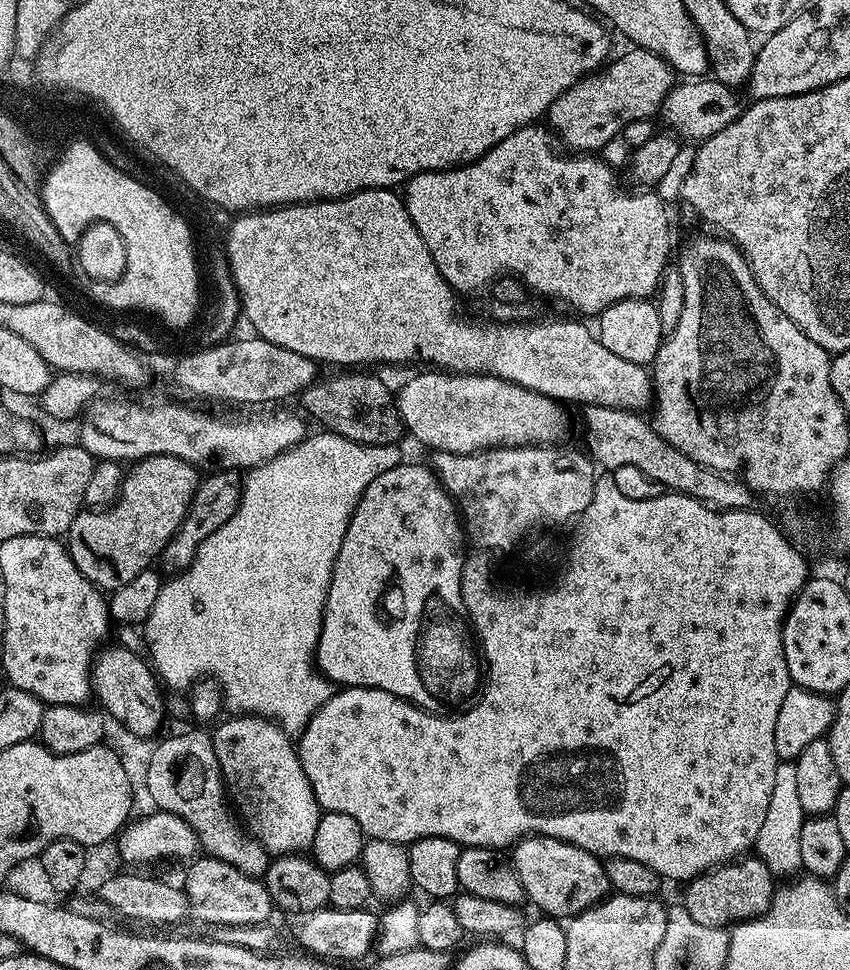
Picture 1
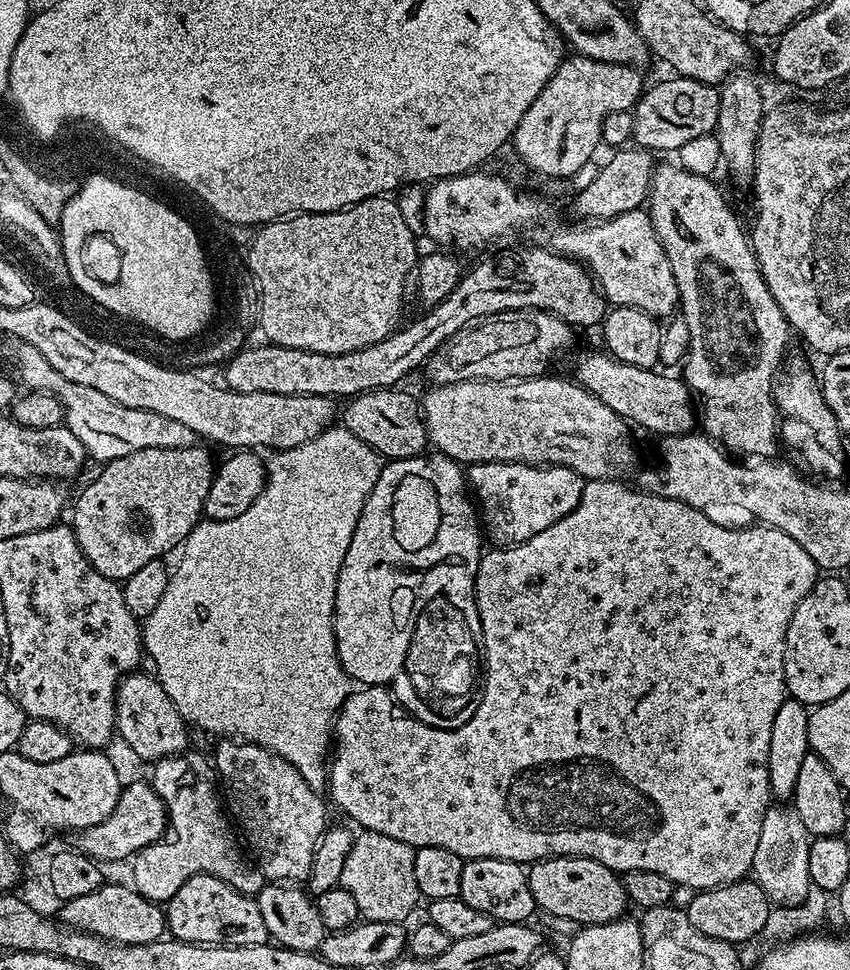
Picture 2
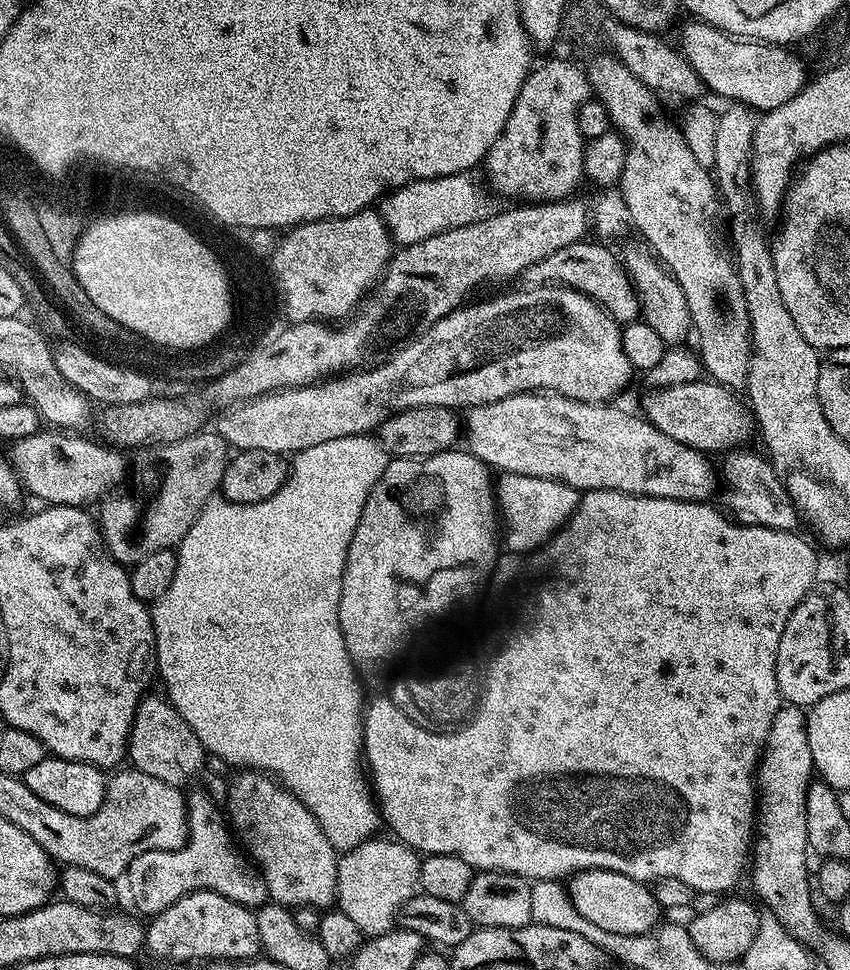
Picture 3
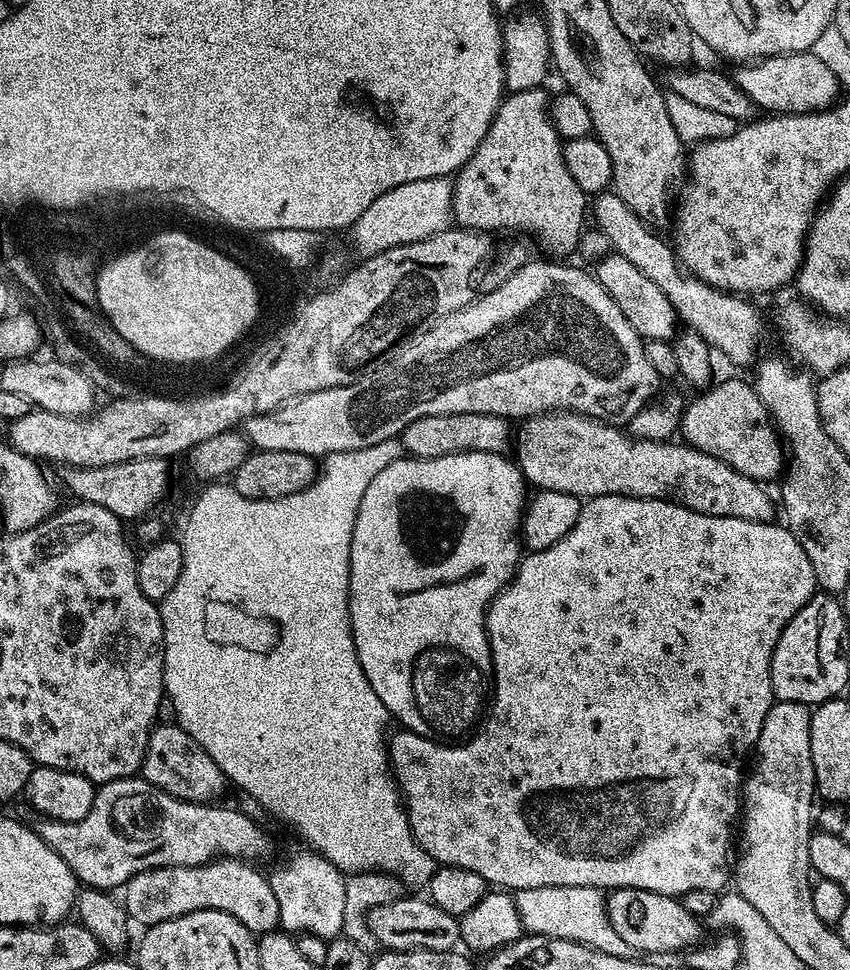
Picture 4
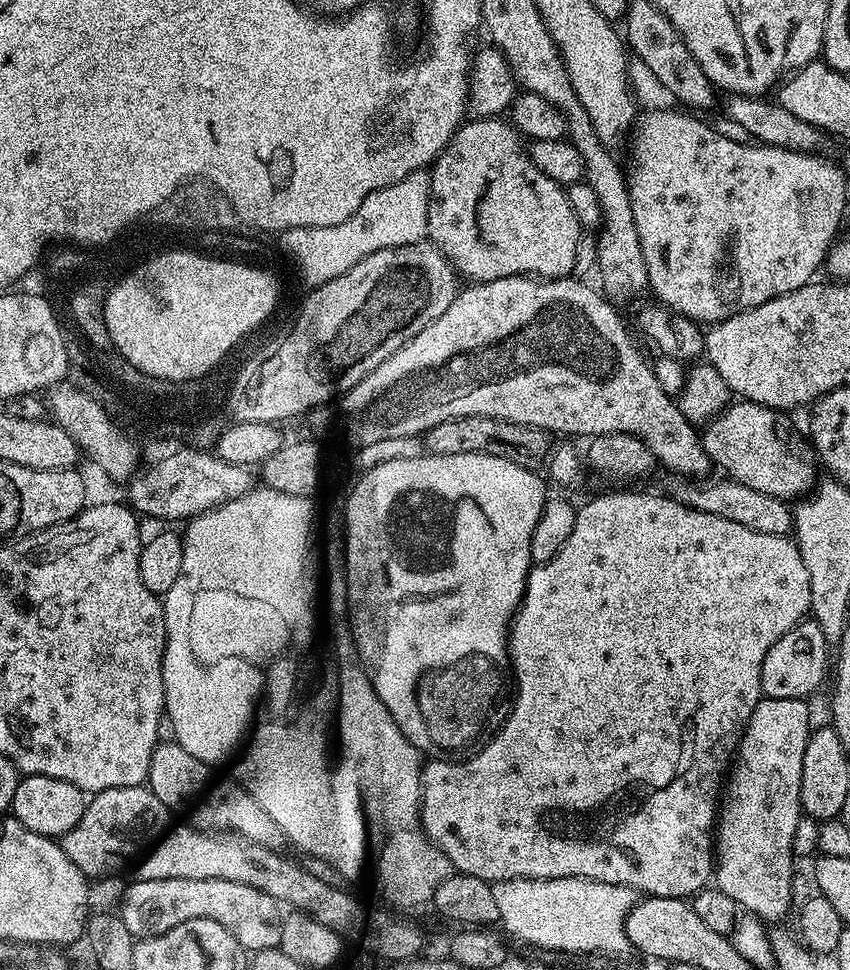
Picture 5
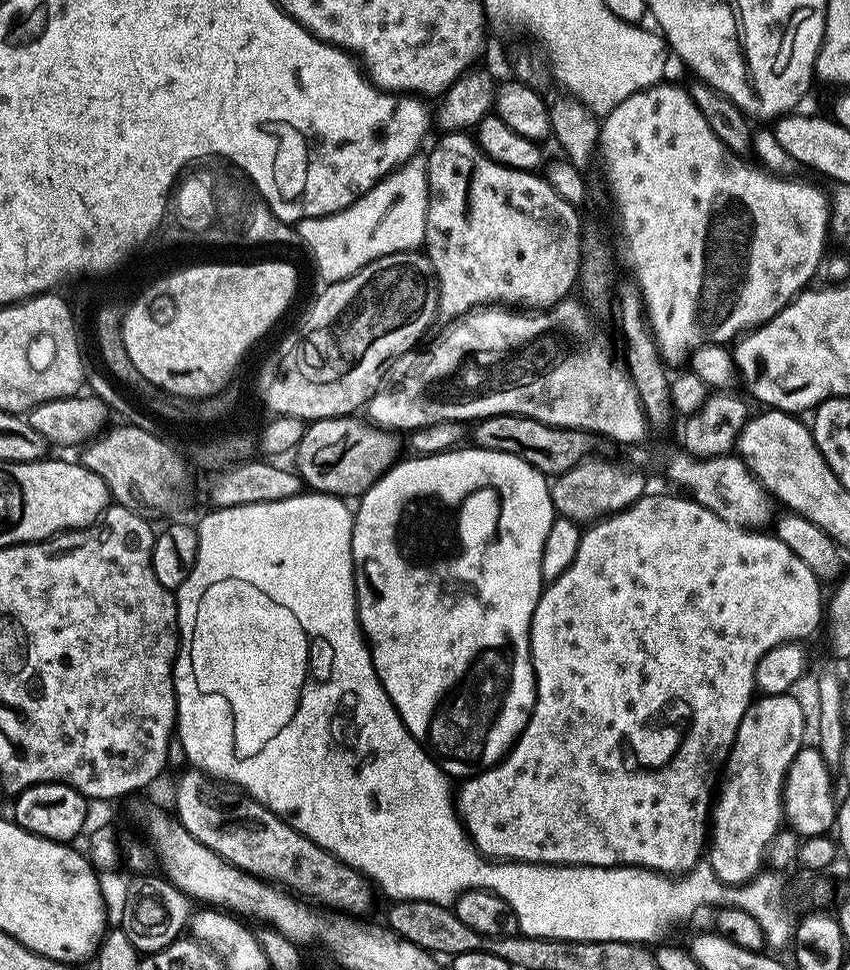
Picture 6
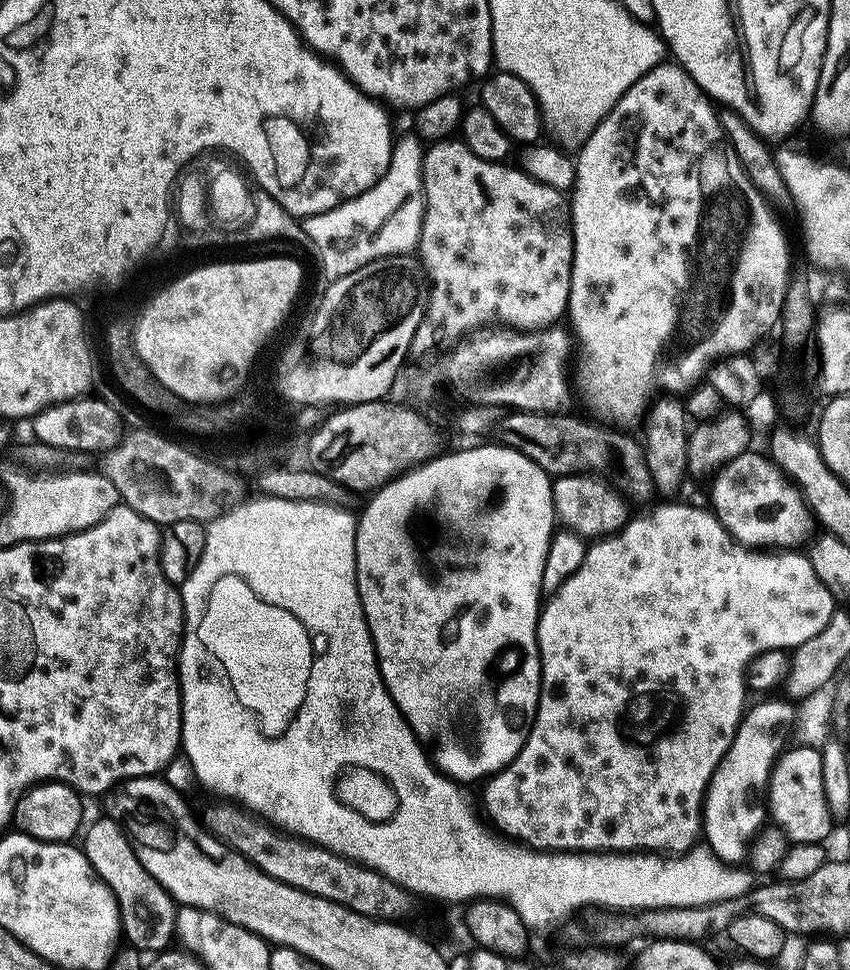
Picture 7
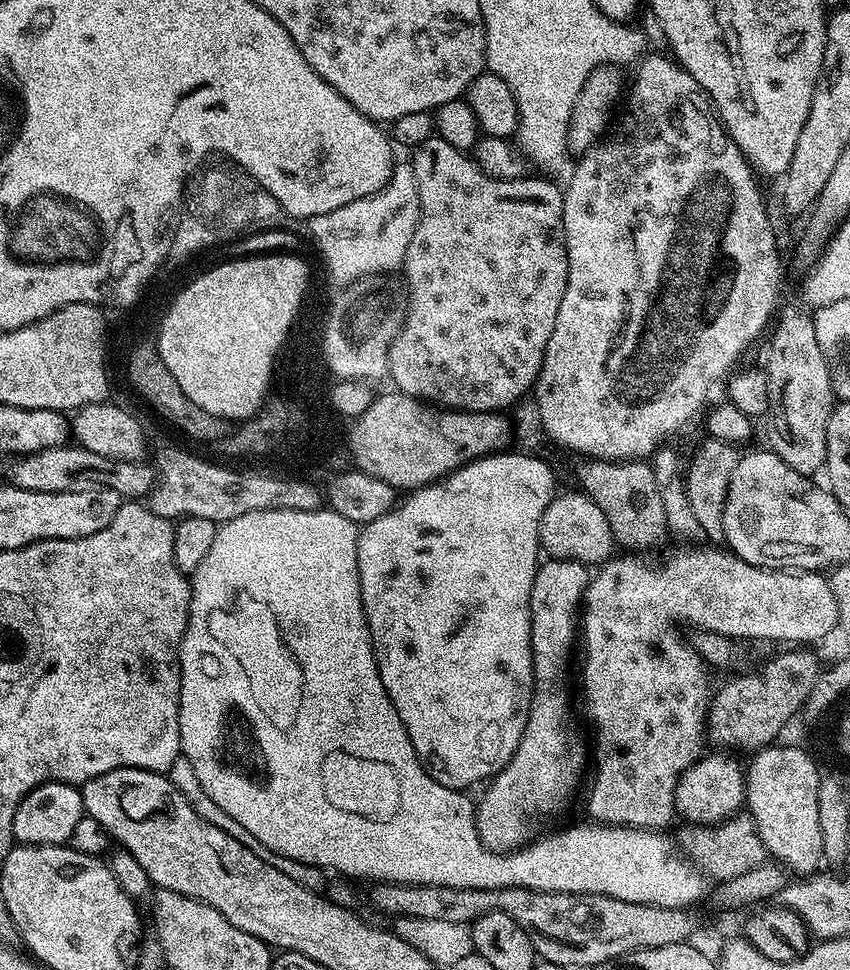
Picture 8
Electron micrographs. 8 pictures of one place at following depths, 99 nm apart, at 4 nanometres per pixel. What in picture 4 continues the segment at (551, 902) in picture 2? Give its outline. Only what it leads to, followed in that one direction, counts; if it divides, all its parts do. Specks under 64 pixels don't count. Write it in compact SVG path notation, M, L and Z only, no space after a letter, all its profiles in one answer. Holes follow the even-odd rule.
M617 888L606 896L608 905L608 921L622 942L636 954L652 954L648 952L680 952L683 948L692 950L701 943L701 921L674 896L663 896L650 890L637 888Z

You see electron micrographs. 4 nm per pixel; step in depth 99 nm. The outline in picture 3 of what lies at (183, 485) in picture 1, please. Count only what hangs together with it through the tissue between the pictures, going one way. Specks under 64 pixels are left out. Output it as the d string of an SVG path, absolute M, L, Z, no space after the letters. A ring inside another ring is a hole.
M201 430L178 442L139 449L137 456L140 457L130 464L128 492L117 491L99 505L98 523L104 546L125 566L137 564L154 550L175 549L179 545L204 511L210 494L219 489L230 459L230 446L215 430Z

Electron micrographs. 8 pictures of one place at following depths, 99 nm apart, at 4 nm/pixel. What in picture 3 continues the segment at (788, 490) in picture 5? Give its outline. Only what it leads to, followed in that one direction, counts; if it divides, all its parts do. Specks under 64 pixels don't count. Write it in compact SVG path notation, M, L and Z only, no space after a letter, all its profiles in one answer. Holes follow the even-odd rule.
M701 378L683 384L649 391L644 400L642 415L662 434L670 434L678 442L691 448L697 448L705 454L723 454L729 450L739 449L754 436L754 420L735 391L708 378Z

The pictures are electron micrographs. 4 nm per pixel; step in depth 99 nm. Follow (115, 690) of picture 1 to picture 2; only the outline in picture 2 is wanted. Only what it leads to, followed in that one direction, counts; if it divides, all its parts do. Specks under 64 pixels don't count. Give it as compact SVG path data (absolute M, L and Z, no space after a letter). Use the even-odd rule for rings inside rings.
M137 670L128 673L116 688L116 732L140 760L155 762L165 756L178 756L189 747L189 725L178 714L170 694L162 690L155 675Z

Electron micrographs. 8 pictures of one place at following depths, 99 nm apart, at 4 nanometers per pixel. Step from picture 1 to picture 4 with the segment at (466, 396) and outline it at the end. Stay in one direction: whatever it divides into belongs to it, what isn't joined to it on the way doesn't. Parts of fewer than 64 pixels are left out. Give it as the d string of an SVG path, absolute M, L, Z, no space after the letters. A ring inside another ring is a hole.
M563 410L530 416L521 424L524 425L518 428L514 440L514 460L533 489L558 490L581 498L633 496L668 500L702 514L746 518L763 524L777 519L777 505L773 497L772 500L768 497L764 489L767 487L761 481L738 474L726 462L700 452L687 442L637 440L627 431L619 432L615 423Z

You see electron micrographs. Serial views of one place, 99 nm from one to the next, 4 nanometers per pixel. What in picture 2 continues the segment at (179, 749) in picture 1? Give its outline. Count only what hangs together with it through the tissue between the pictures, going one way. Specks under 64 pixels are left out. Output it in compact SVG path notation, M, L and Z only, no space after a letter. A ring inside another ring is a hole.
M185 750L178 756L165 756L163 760L155 761L153 768L156 769L153 770L152 776L150 775L150 783L152 789L164 799L164 805L168 807L170 832L171 835L176 835L176 841L173 844L157 842L148 848L143 848L141 852L131 857L131 887L135 888L136 892L142 894L142 898L147 900L169 902L188 878L193 878L194 875L208 874L213 875L214 878L220 878L243 895L255 897L264 889L266 883L264 874L258 864L250 859L249 853L242 847L241 841L234 831L233 821L222 803L221 793L220 796L216 793L218 776L210 763L209 757L207 755L204 757L200 752L192 751Z

